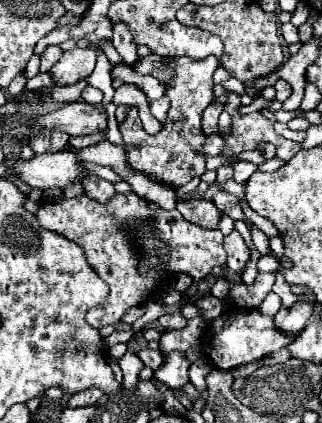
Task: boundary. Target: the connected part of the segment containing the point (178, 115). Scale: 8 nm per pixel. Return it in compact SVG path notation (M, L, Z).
M149 55L139 59L135 63L135 71L141 75L149 75L153 69L175 69L177 77L167 85L167 97L171 99L171 109L167 115L167 123L163 125L163 131L159 135L147 135L141 127L141 119L137 115L137 109L131 109L127 119L119 123L119 131L123 135L123 145L129 153L129 165L155 181L169 185L173 189L179 189L187 185L193 177L201 177L205 173L205 157L197 155L197 149L203 145L205 135L201 131L201 113L213 99L213 73L217 69L219 61L215 57L205 59L189 59L189 57L177 57L169 63L163 63L161 57Z

